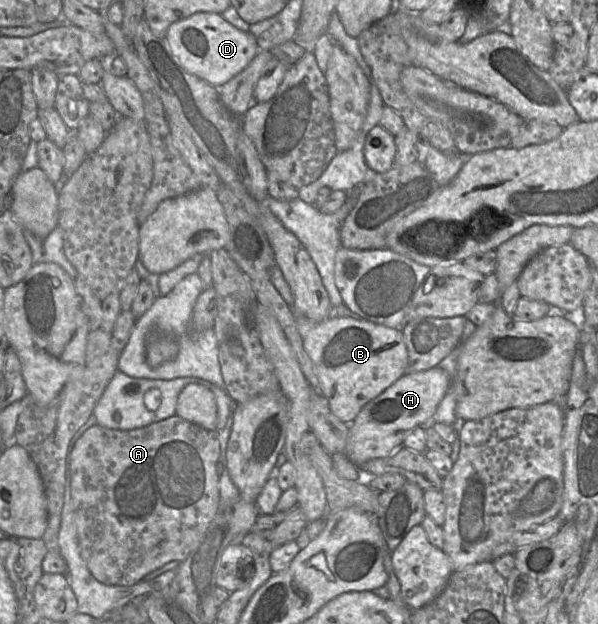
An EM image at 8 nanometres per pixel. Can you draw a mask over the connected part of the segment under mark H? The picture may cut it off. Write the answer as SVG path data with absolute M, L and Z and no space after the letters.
M436 366L429 370L404 374L377 397L365 404L349 424L345 455L356 466L387 457L403 446L404 437L431 418L452 383L451 377Z

